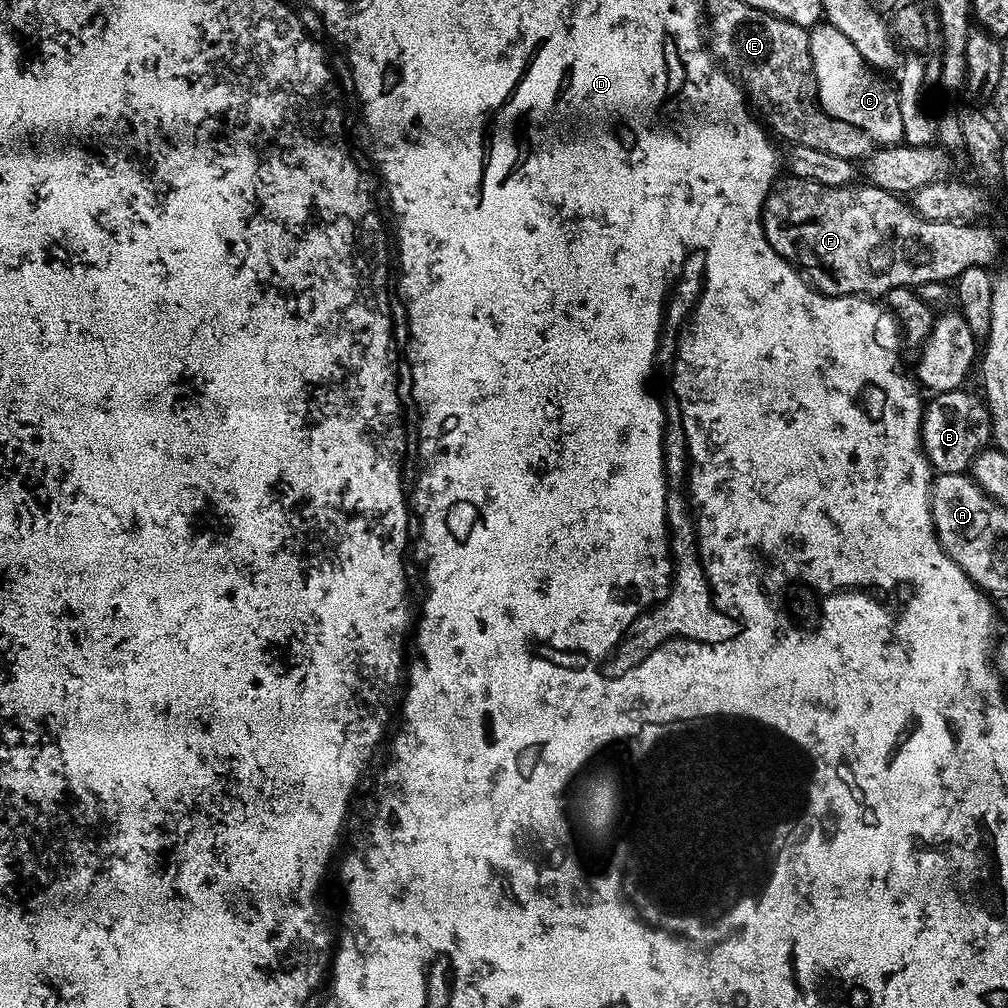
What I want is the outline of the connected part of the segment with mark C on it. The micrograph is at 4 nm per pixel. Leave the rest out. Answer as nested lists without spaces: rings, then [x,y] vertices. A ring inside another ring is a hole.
[[[827,22],[813,25],[809,31],[811,61],[814,62],[815,82],[818,86],[819,102],[831,117],[839,121],[848,122],[850,125],[858,126],[870,134],[873,141],[882,146],[895,146],[904,139],[904,118],[899,89],[884,80],[877,71],[869,68],[868,64],[858,53],[850,38],[846,37],[837,27]]]

